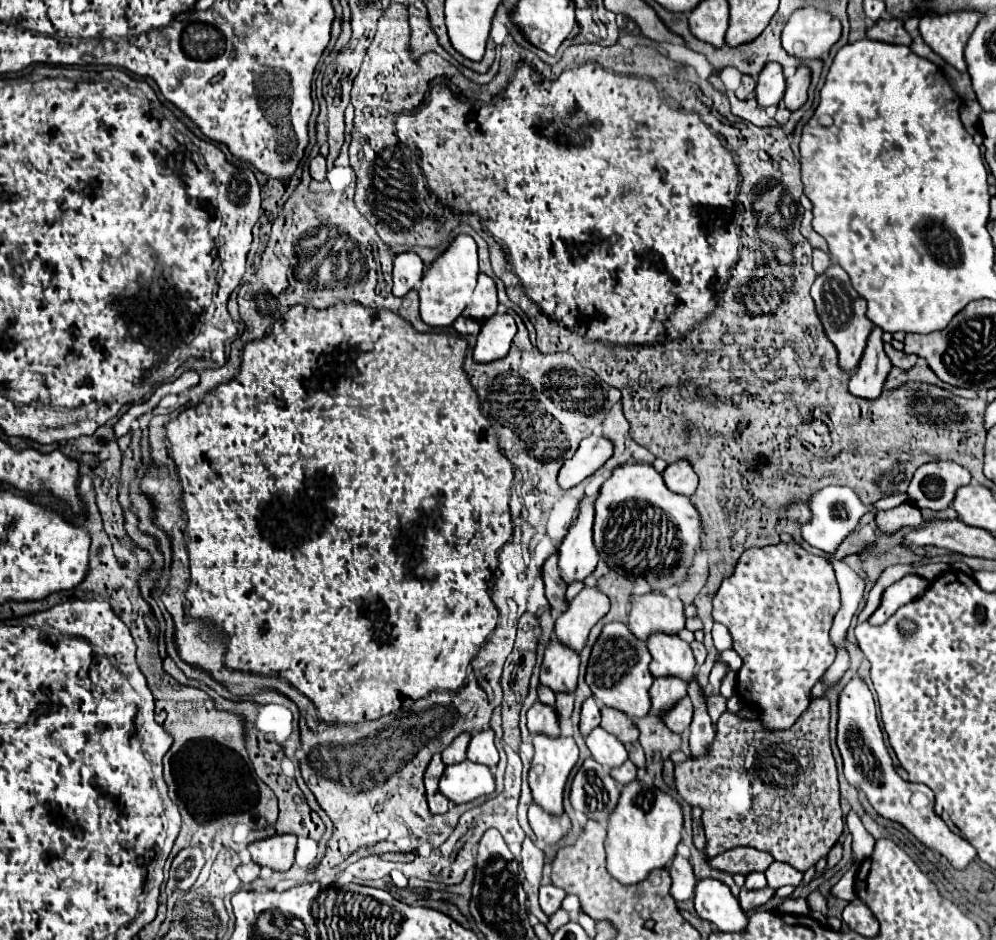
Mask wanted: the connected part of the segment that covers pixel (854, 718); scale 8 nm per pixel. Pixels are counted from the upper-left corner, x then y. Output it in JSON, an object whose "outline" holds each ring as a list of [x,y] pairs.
{"outline":[[[858,673],[838,693],[838,749],[844,759],[844,775],[848,783],[868,797],[878,815],[904,825],[928,849],[944,855],[954,869],[966,869],[968,863],[974,861],[976,849],[966,839],[952,833],[948,825],[934,813],[932,789],[922,783],[904,781],[896,773],[884,743],[884,735],[876,721],[872,693]]]}

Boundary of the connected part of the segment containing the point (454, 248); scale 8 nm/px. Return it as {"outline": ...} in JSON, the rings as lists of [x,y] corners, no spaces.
{"outline":[[[460,235],[452,245],[428,267],[420,287],[420,317],[430,327],[448,327],[470,305],[478,277],[478,253],[470,235]]]}

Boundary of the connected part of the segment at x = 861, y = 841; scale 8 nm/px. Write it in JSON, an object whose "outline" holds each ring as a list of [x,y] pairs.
{"outline":[[[854,811],[848,813],[846,825],[848,825],[848,829],[850,829],[852,837],[854,837],[854,841],[852,841],[852,851],[854,851],[856,863],[862,863],[864,859],[870,859],[870,855],[874,853],[874,843],[876,843],[876,839],[864,829],[860,817],[858,817]]]}

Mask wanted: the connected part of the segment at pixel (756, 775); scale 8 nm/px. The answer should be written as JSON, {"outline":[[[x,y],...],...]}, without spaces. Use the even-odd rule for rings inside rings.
{"outline":[[[814,699],[806,713],[786,731],[766,731],[760,721],[746,721],[734,713],[724,713],[716,723],[716,739],[710,755],[688,759],[676,765],[676,789],[692,807],[702,809],[706,829],[706,857],[720,855],[738,845],[770,853],[776,861],[808,871],[828,855],[844,829],[840,811],[840,787],[836,763],[828,737],[828,699]]]}

